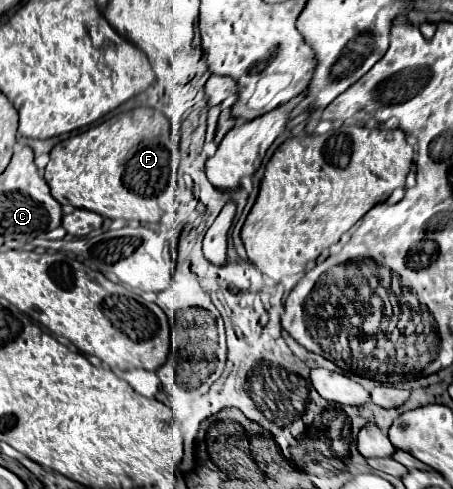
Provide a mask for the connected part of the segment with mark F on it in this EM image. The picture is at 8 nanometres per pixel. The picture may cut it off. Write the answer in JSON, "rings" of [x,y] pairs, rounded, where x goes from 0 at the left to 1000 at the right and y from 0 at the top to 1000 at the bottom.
{"rings":[[[302,219],[263,231],[227,252],[227,268],[192,264],[170,272],[113,309],[113,329],[99,342],[99,370],[113,387],[117,407],[135,419],[152,415],[170,427],[192,427],[219,436],[236,448],[298,448],[311,456],[347,456],[373,431],[386,403],[386,354],[395,337],[395,301],[377,288],[377,268],[364,268],[373,247],[355,227],[329,219]]]}

